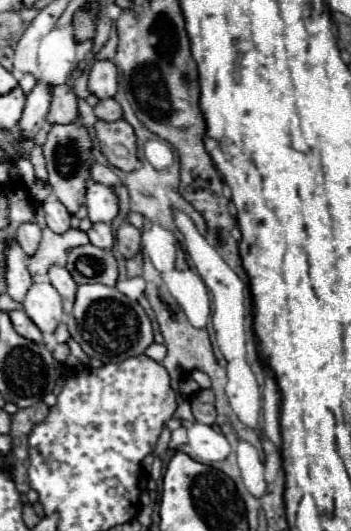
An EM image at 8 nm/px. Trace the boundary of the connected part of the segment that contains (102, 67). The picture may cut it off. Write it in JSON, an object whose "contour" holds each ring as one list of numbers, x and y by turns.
{"contour":[[96,60,90,72,88,88,98,98,112,98,118,88,118,70,110,60]]}

